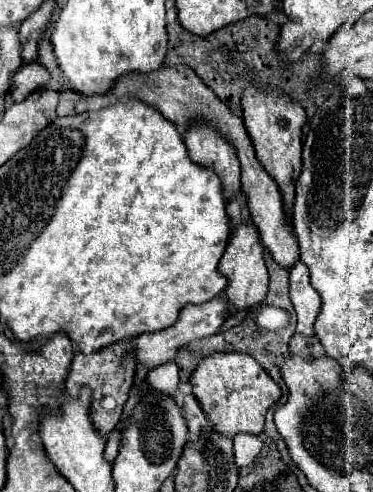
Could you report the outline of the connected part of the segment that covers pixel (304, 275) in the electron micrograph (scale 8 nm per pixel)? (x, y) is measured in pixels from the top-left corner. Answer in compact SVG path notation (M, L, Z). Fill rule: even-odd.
M296 262L290 272L290 298L298 316L296 332L302 336L314 336L314 320L320 312L322 300L310 286L310 272L302 262Z

